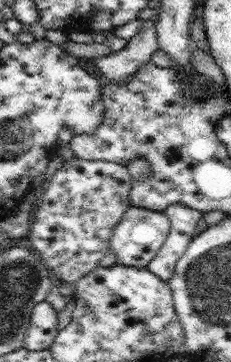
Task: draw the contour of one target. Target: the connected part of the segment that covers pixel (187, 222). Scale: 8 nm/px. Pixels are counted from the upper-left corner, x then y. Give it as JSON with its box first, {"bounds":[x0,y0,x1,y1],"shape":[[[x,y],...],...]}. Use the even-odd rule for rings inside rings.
{"bounds":[147,202,203,282],"shape":[[[183,202],[172,203],[164,213],[170,221],[170,232],[157,255],[148,263],[147,269],[168,282],[179,258],[203,226],[203,213]]]}

